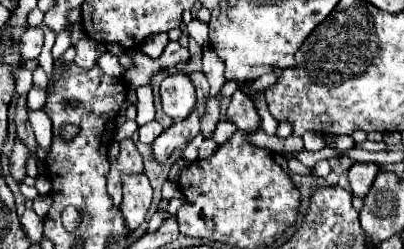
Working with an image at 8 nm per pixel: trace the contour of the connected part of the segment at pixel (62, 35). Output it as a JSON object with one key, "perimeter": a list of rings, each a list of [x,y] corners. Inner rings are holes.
{"perimeter":[[[66,27],[64,31],[56,33],[56,43],[54,43],[54,47],[52,47],[52,57],[58,61],[60,55],[62,55],[70,45],[72,45],[72,41],[70,41],[70,27]]]}

